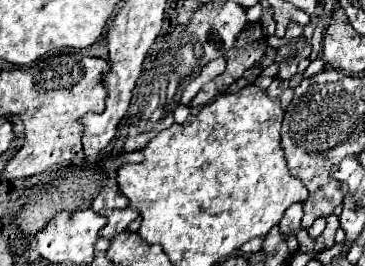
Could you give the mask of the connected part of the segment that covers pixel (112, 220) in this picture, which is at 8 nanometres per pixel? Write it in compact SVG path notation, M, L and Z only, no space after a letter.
M108 209L106 213L106 219L108 219L108 225L102 229L102 237L114 237L114 235L118 235L118 233L122 233L122 231L126 231L128 229L128 225L140 215L136 209Z

